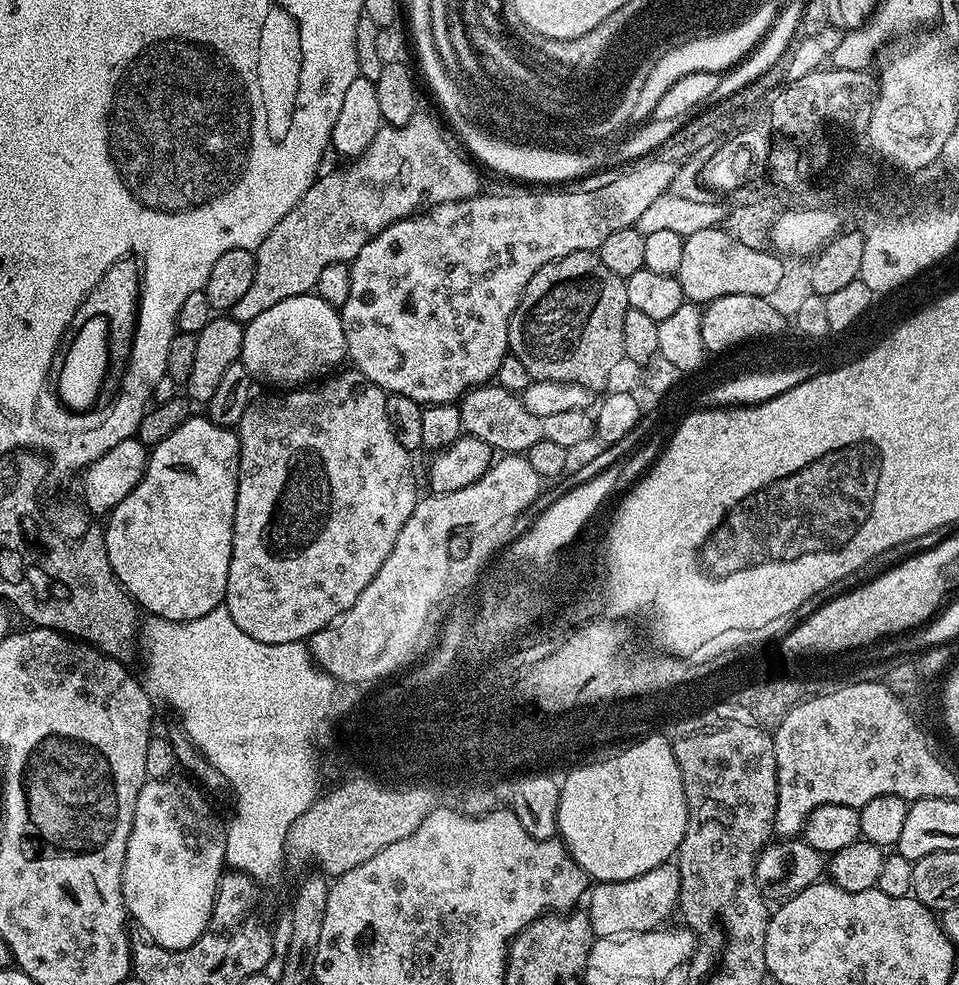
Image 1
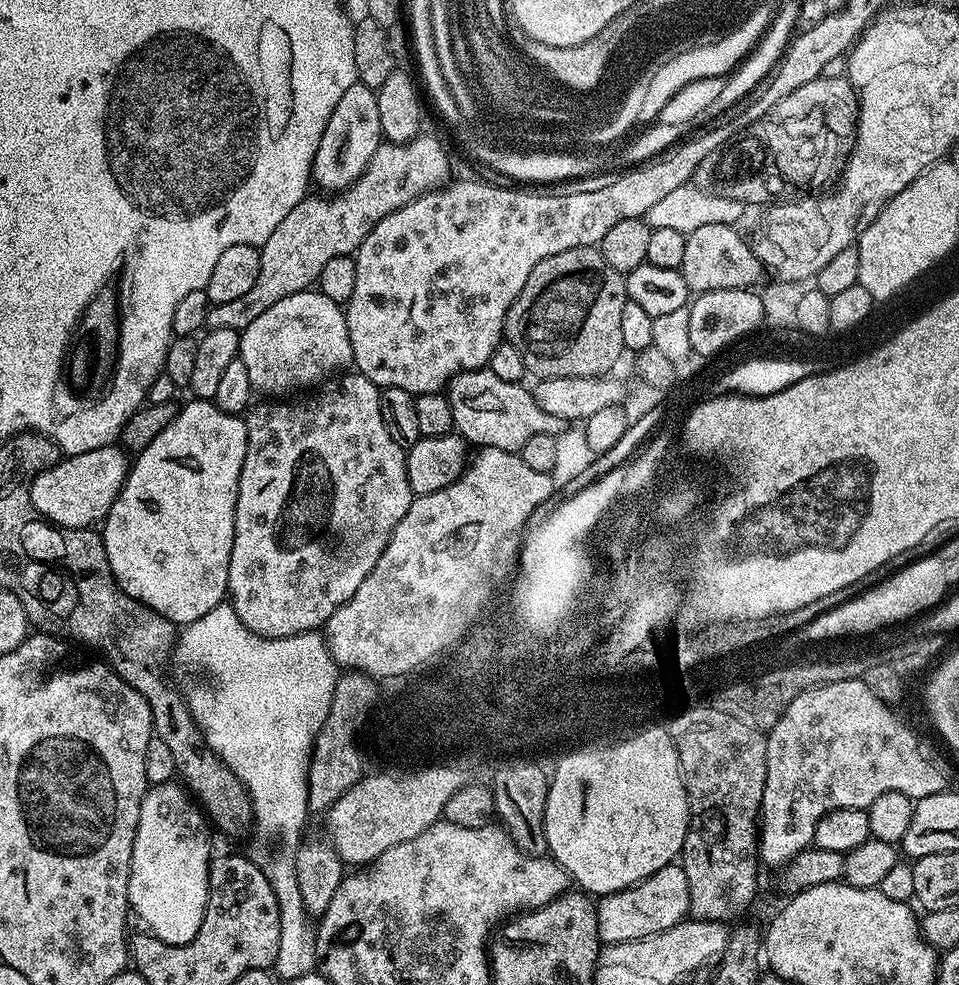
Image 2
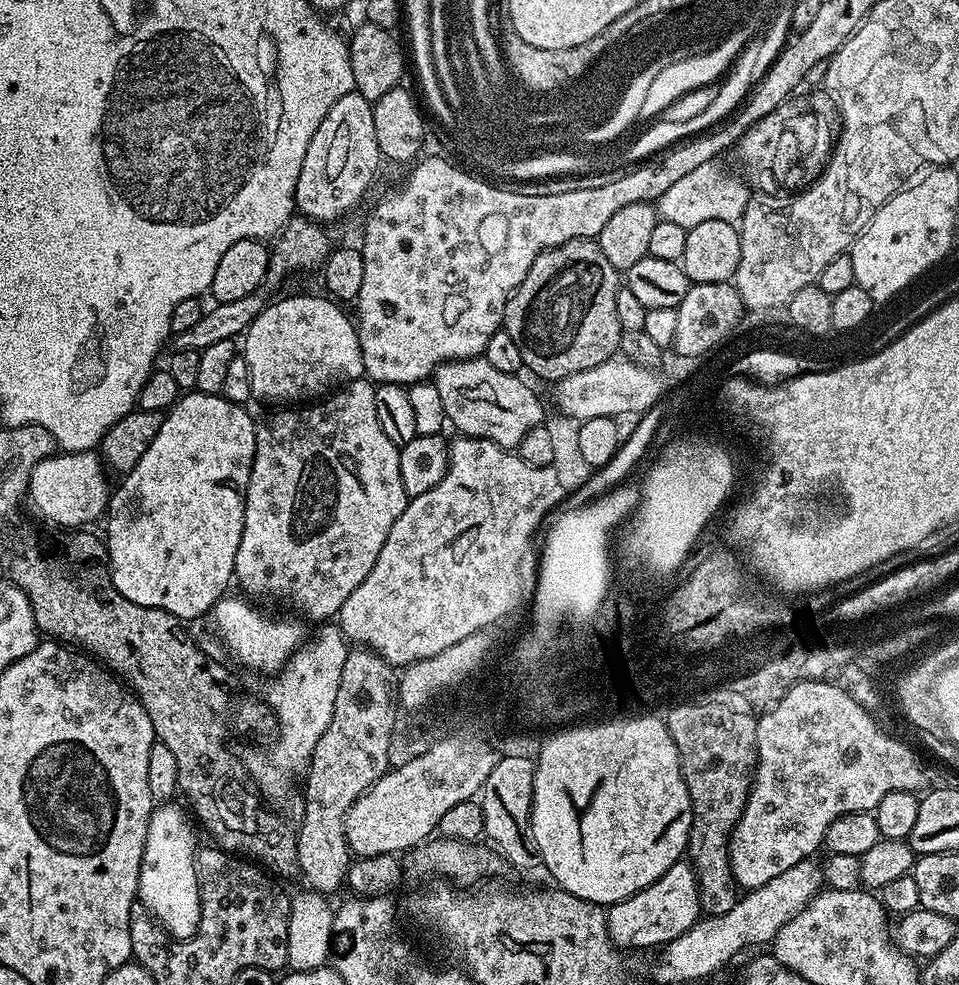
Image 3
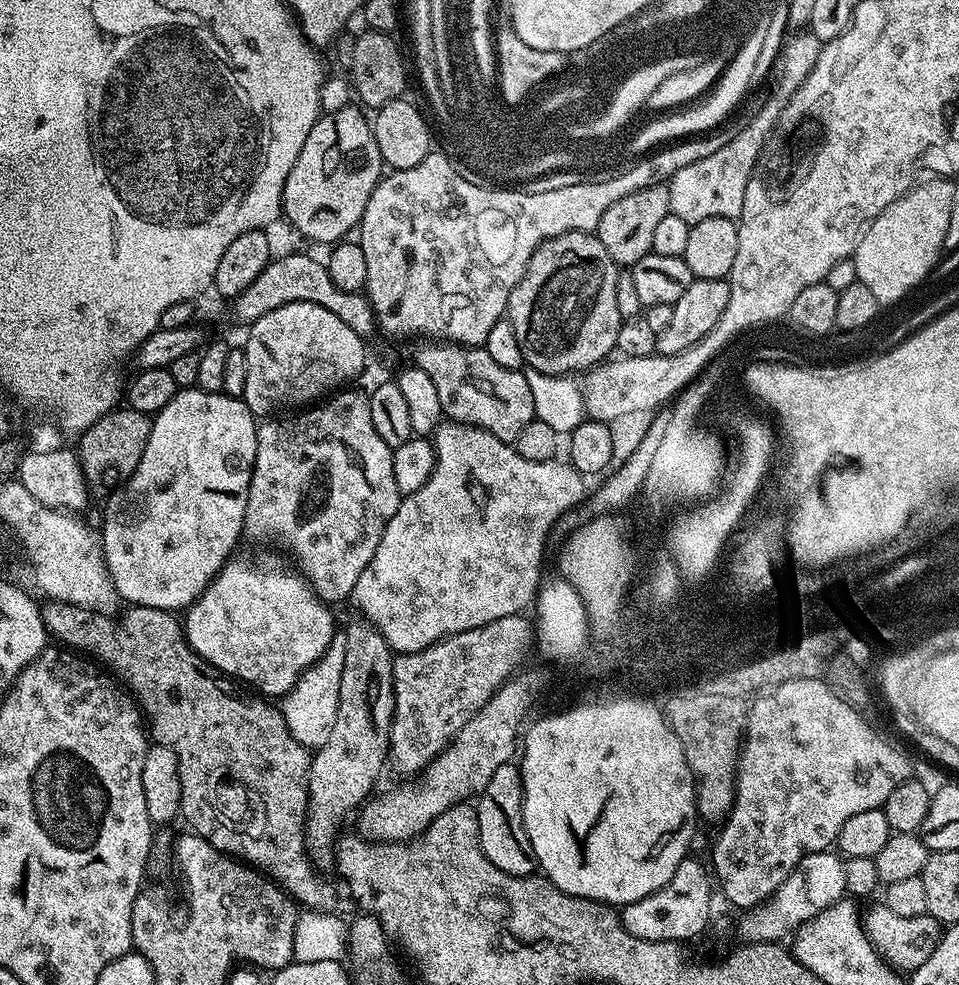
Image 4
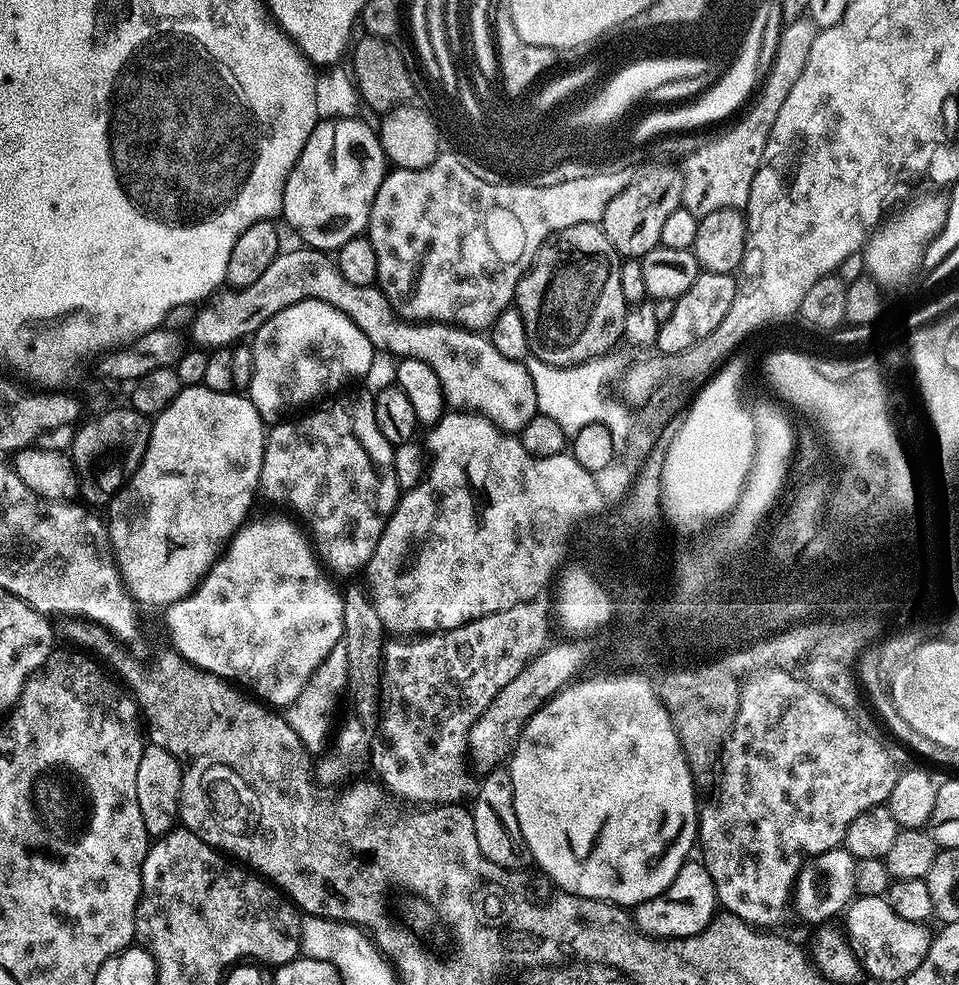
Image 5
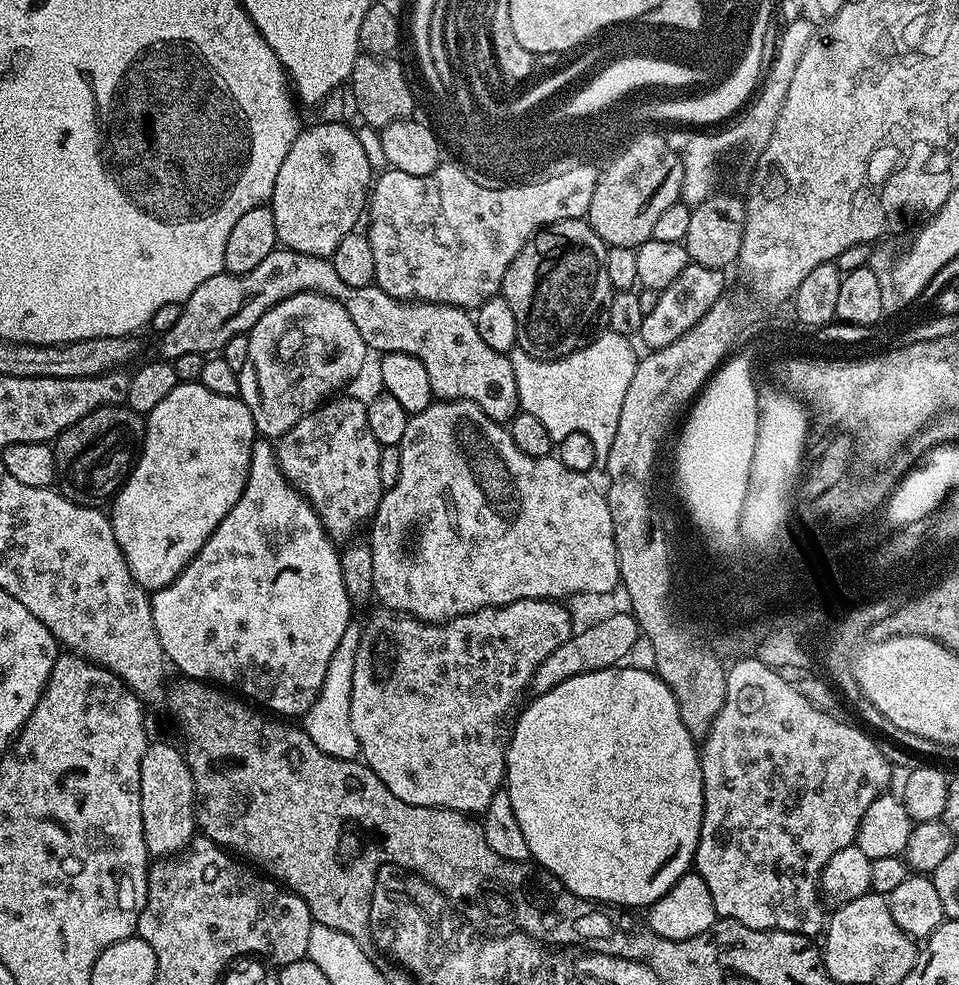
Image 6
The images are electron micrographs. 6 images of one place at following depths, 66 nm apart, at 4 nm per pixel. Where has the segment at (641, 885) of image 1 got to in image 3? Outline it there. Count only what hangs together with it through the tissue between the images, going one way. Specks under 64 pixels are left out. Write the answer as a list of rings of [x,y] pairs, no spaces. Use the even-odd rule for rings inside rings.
[[[681,858],[677,864],[670,866],[658,882],[638,890],[630,898],[617,904],[607,905],[608,933],[617,948],[656,948],[670,943],[674,938],[686,934],[690,926],[701,919],[702,909],[696,872],[687,859]]]

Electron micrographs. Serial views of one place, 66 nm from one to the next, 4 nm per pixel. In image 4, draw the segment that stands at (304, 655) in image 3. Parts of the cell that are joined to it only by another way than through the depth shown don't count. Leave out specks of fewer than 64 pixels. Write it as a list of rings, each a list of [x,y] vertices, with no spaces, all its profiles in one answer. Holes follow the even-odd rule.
[[[343,635],[333,636],[328,649],[300,676],[300,681],[283,697],[284,720],[292,737],[302,747],[315,750],[330,738],[332,717],[338,714],[338,690],[342,686],[342,666],[346,666],[346,642]]]

